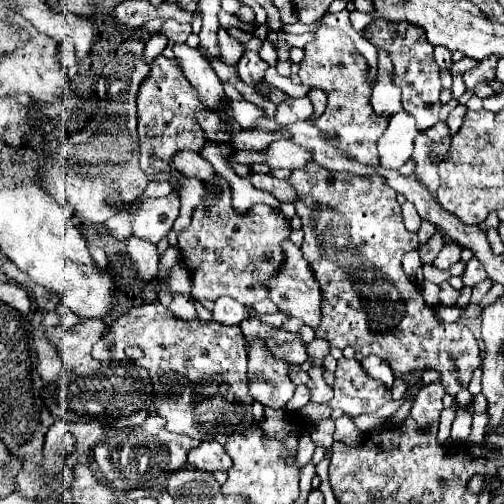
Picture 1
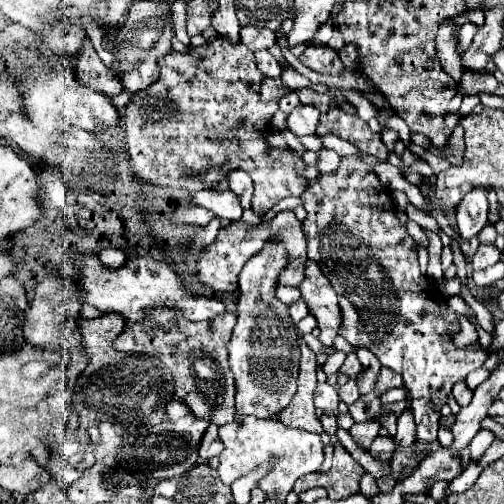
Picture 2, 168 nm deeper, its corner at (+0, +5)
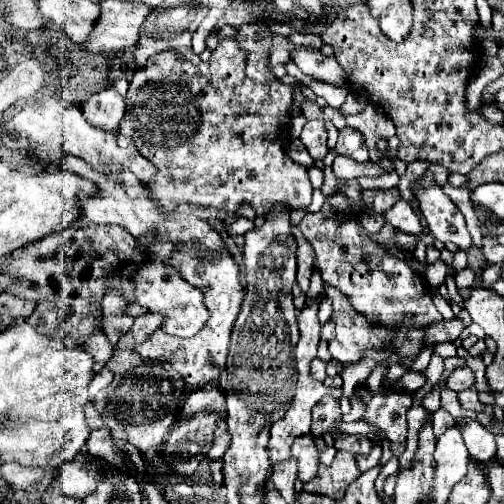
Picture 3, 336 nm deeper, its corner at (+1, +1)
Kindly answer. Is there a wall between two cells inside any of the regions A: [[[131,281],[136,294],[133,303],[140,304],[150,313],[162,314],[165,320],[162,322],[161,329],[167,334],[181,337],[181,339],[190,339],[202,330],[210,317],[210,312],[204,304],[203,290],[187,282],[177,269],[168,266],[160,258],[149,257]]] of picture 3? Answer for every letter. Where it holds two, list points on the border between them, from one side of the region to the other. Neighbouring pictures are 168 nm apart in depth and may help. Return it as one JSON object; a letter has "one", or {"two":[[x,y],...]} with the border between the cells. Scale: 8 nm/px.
{"A":"one"}

